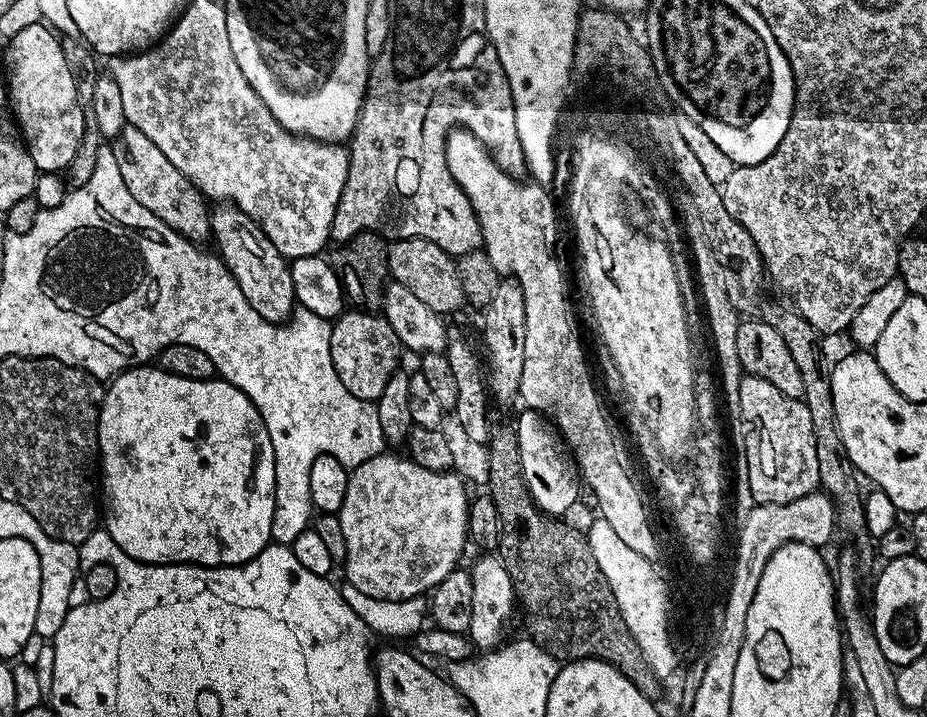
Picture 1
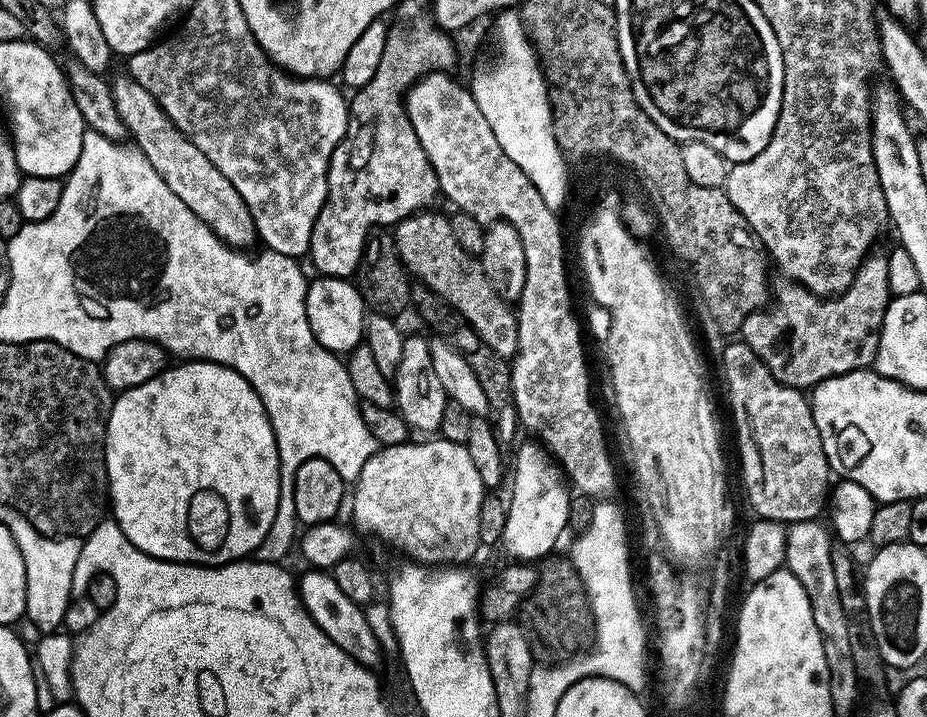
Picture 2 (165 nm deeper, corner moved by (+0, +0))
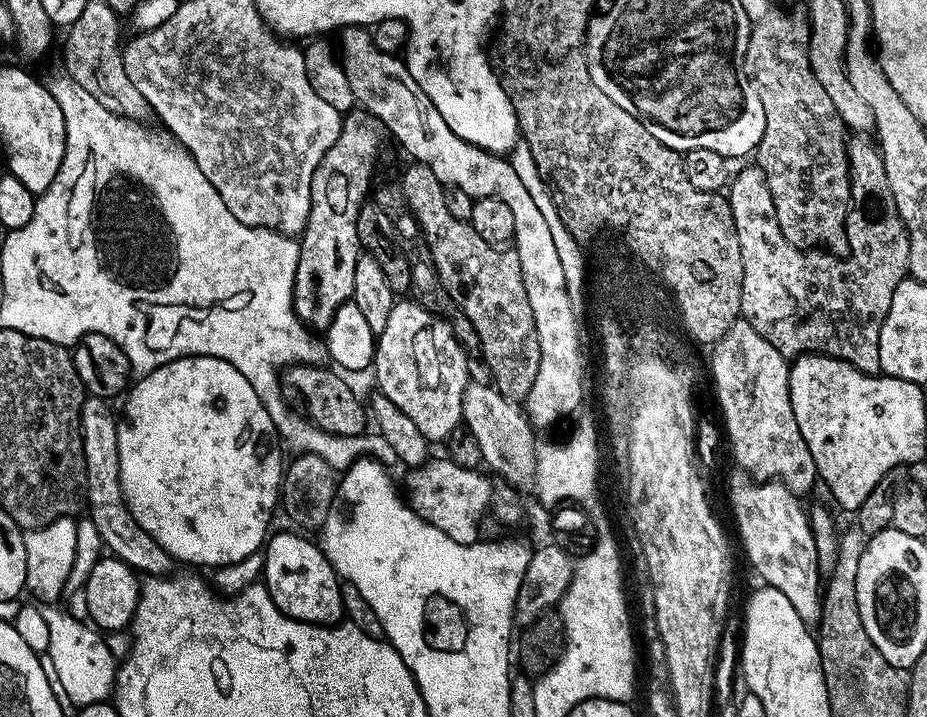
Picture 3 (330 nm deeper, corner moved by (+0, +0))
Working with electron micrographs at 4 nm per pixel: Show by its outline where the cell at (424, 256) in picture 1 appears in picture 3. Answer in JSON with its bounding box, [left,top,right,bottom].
[400,163,538,402]

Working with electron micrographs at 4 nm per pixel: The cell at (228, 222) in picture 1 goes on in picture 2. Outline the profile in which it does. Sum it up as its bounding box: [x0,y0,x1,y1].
[111,75,258,250]

